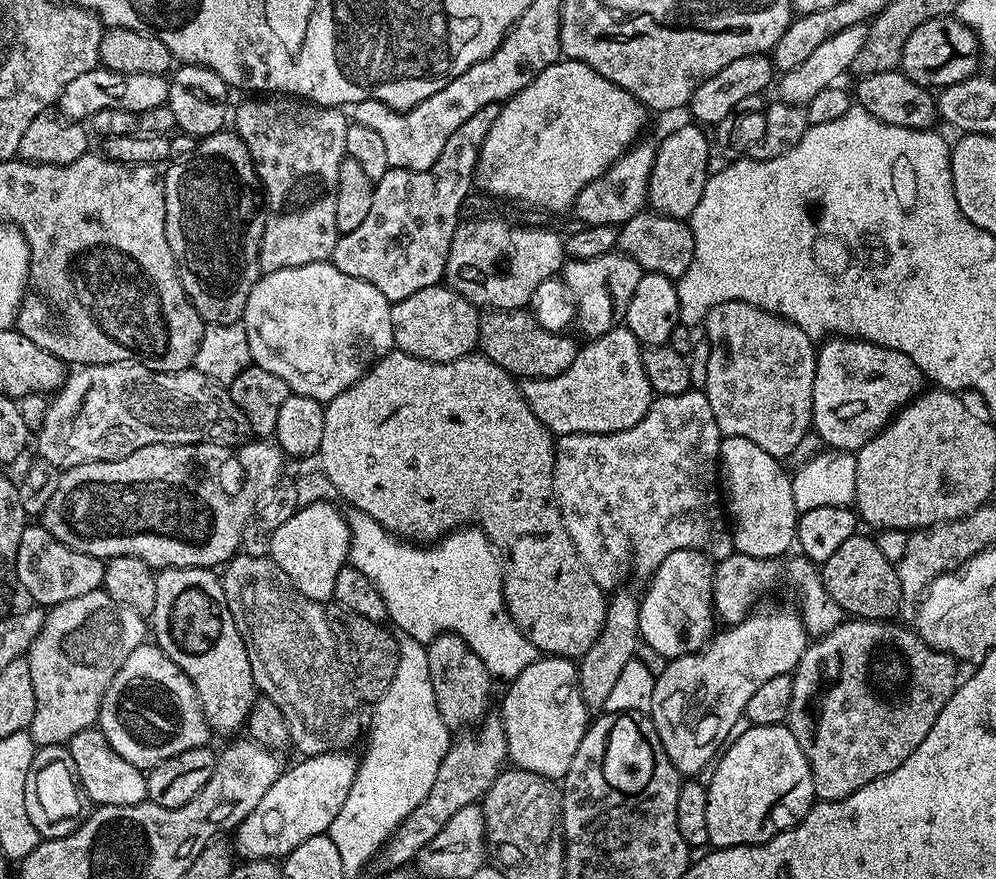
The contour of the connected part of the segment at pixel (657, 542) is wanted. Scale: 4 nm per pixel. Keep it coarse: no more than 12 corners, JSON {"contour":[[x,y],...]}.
{"contour":[[703,391],[556,440],[556,507],[598,587],[734,551]]}

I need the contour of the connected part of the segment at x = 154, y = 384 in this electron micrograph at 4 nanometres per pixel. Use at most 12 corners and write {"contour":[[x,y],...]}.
{"contour":[[76,366],[34,448],[57,470],[151,444],[229,446],[246,414],[209,376]]}

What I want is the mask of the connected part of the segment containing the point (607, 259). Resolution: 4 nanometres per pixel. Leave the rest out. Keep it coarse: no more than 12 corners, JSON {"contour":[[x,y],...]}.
{"contour":[[619,250],[569,259],[562,279],[575,323],[595,338],[617,327],[642,270]]}

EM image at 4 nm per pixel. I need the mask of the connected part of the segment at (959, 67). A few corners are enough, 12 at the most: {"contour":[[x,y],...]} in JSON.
{"contour":[[952,16],[922,22],[899,71],[939,90],[977,75],[980,43]]}

